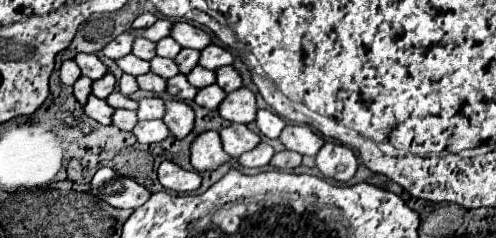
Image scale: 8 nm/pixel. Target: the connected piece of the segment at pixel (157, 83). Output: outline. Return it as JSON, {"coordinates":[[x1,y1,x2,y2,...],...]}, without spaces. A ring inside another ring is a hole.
{"coordinates":[[144,73,140,77,136,77,138,87,144,91,152,91,152,93,162,93,164,91,164,79,158,77,156,73]]}

